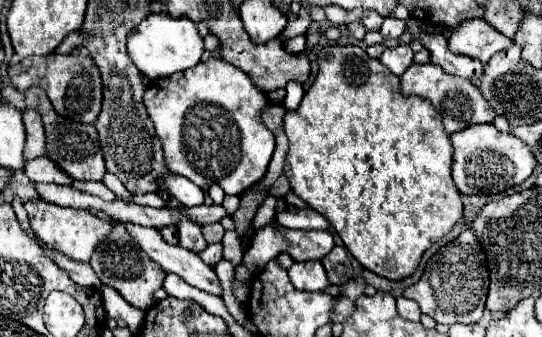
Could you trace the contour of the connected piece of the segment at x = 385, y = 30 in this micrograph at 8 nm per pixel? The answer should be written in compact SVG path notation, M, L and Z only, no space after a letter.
M385 18L381 24L381 34L385 38L399 38L405 30L405 22L403 20L395 20L395 18Z

